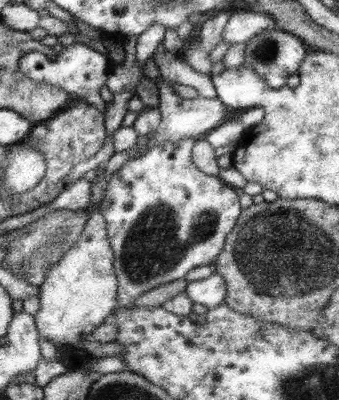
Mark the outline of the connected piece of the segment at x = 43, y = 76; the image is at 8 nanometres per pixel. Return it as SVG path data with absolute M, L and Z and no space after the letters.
M75 42L67 47L57 48L57 60L50 61L38 52L27 53L19 61L20 72L36 82L49 82L69 93L74 100L85 101L91 91L100 91L107 82L110 65L109 57L95 51L82 42Z

